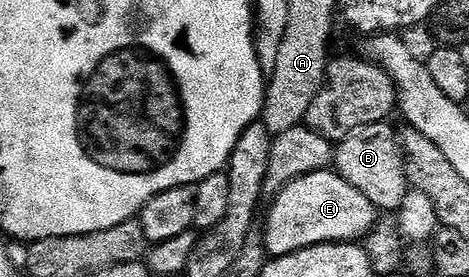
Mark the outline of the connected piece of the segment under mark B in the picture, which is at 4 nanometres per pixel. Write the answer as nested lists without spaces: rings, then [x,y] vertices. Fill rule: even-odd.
[[[387,122],[369,124],[365,128],[357,128],[357,132],[349,132],[349,136],[345,136],[343,141],[335,146],[333,166],[341,177],[353,184],[353,188],[357,188],[357,192],[361,192],[375,205],[376,211],[398,211],[399,205],[405,200],[409,189],[409,171],[403,153],[403,143],[399,140],[399,130]]]

